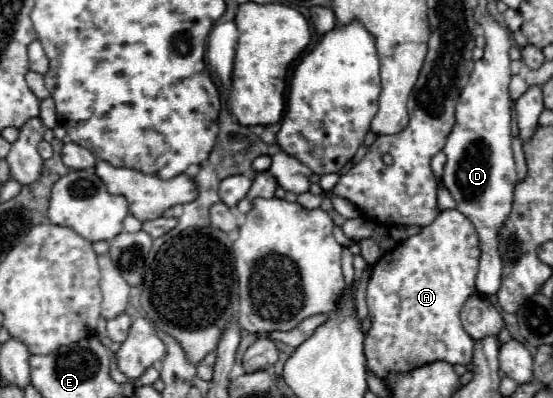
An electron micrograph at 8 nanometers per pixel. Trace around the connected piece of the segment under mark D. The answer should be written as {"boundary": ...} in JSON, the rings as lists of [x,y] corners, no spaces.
{"boundary":[[[492,16],[480,20],[486,34],[484,58],[474,64],[466,88],[460,92],[456,106],[456,122],[446,138],[444,154],[448,162],[444,166],[444,186],[456,200],[456,210],[462,212],[476,228],[480,240],[480,270],[476,288],[480,294],[496,294],[502,280],[502,258],[498,252],[500,230],[512,210],[512,194],[518,182],[512,156],[512,98],[508,94],[510,84],[510,32],[500,26]]]}

